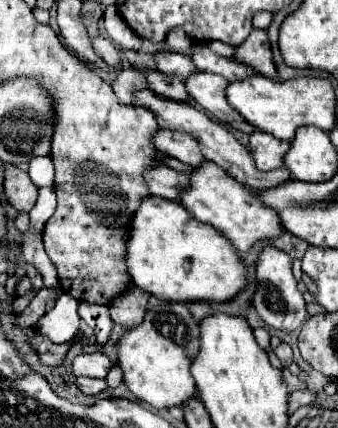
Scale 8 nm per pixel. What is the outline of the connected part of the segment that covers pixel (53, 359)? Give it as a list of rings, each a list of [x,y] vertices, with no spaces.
[[[33,335],[29,339],[29,345],[39,353],[39,361],[47,367],[61,367],[67,351],[71,349],[71,341],[57,345],[57,343],[51,343],[43,335]]]

